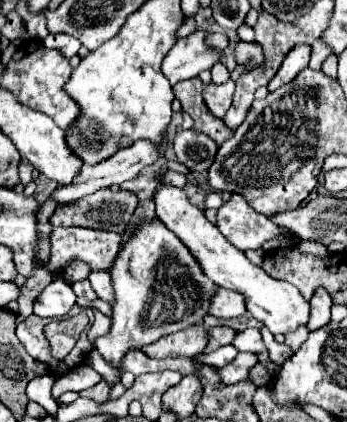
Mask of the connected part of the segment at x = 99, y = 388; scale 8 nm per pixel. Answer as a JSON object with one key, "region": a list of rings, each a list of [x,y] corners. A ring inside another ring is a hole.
{"region":[[[101,380],[101,382],[97,382],[93,388],[79,392],[79,396],[93,398],[93,400],[97,400],[97,402],[107,402],[107,398],[109,398],[109,386],[107,386],[105,380]]]}

